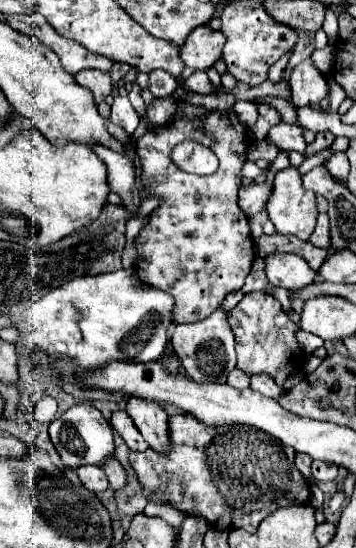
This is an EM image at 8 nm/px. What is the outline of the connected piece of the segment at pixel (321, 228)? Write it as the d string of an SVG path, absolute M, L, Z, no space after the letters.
M319 214L319 218L317 218L317 228L315 228L315 232L311 234L309 240L311 240L315 246L319 246L319 248L329 250L329 216L327 216L327 214Z

